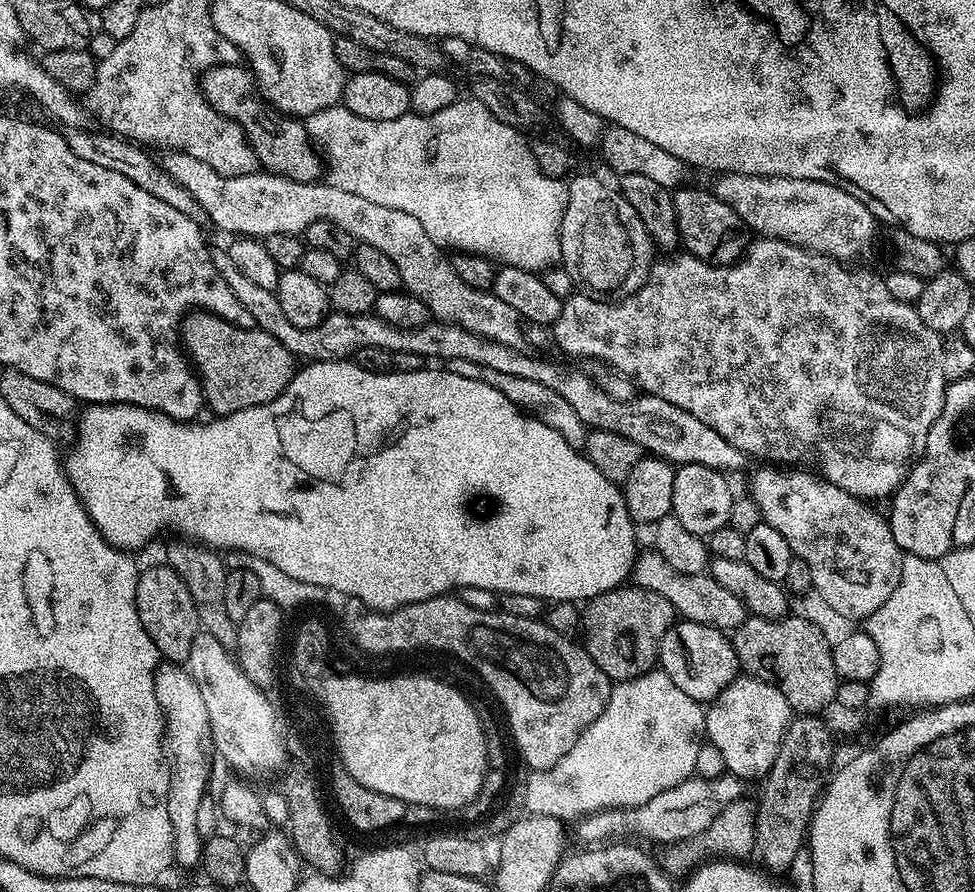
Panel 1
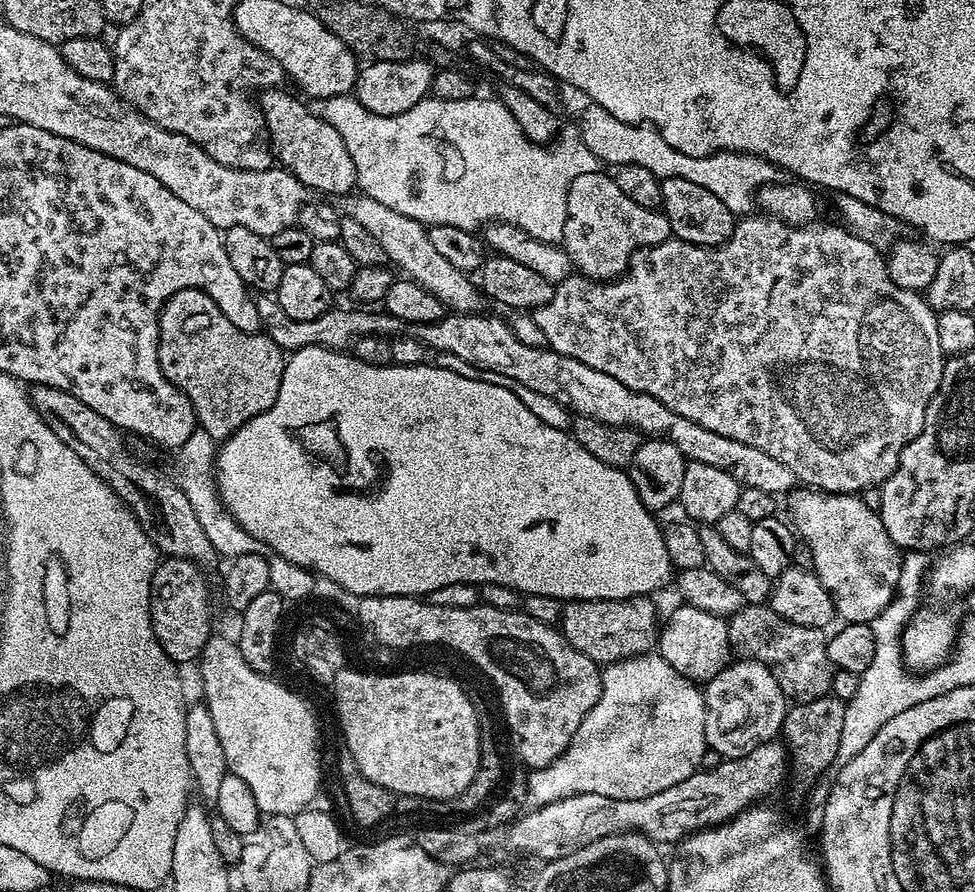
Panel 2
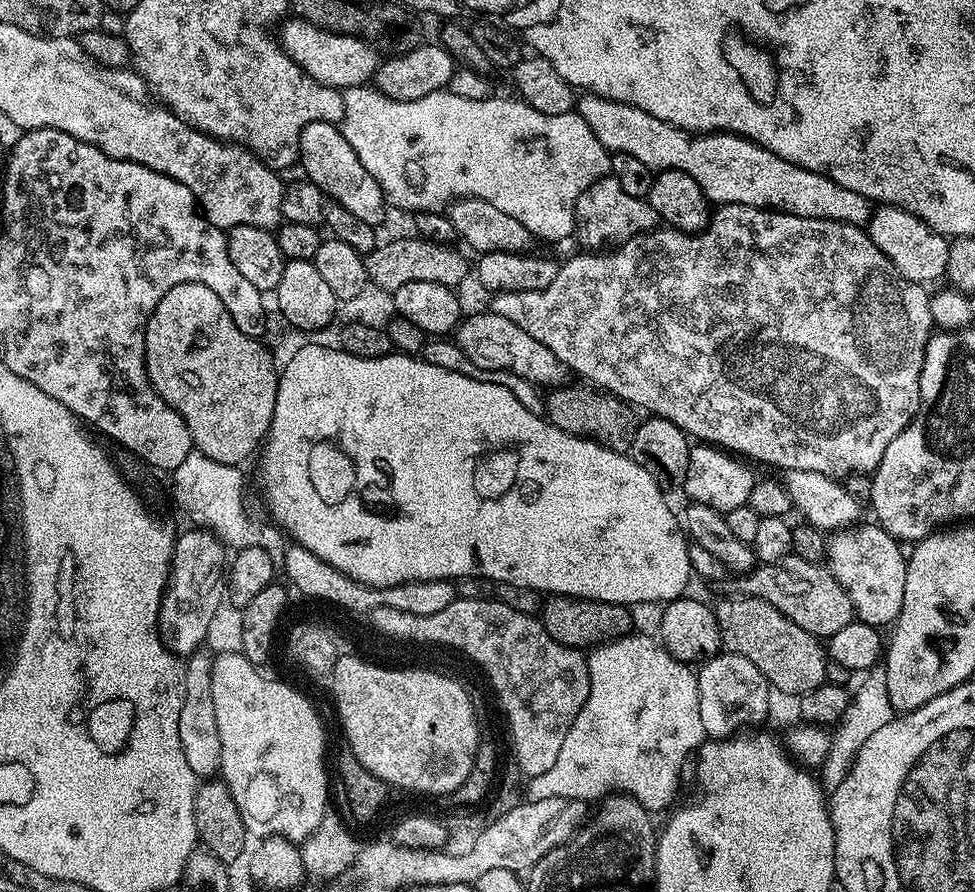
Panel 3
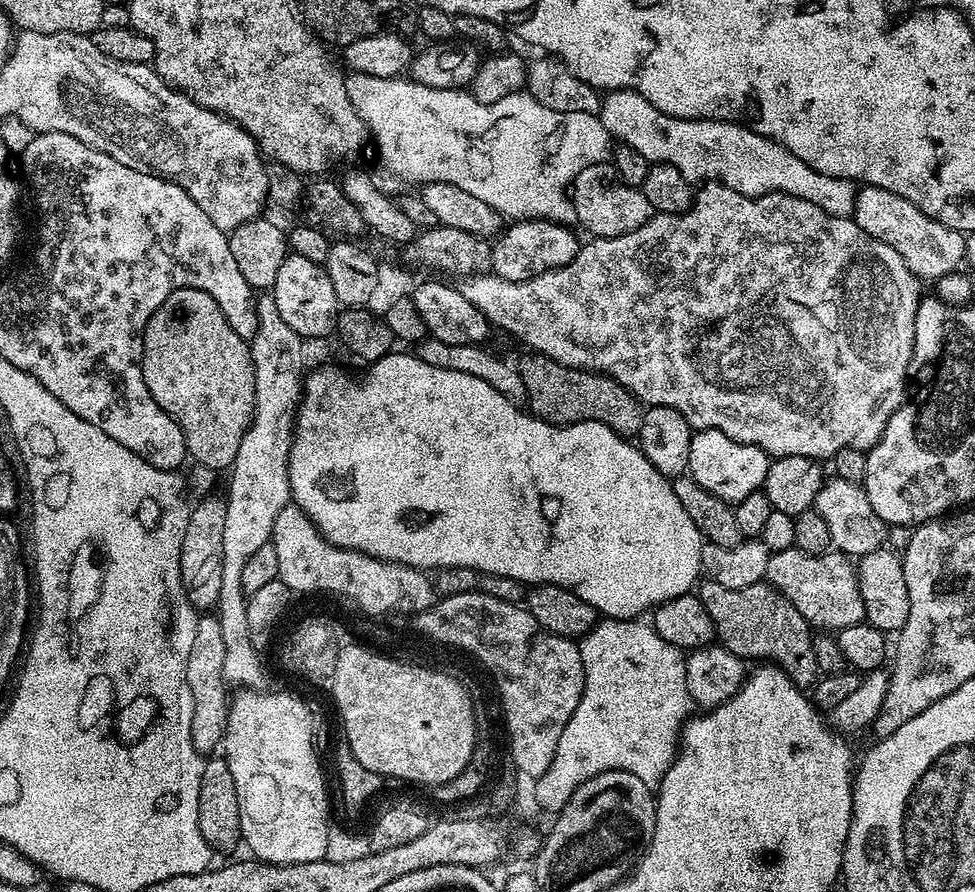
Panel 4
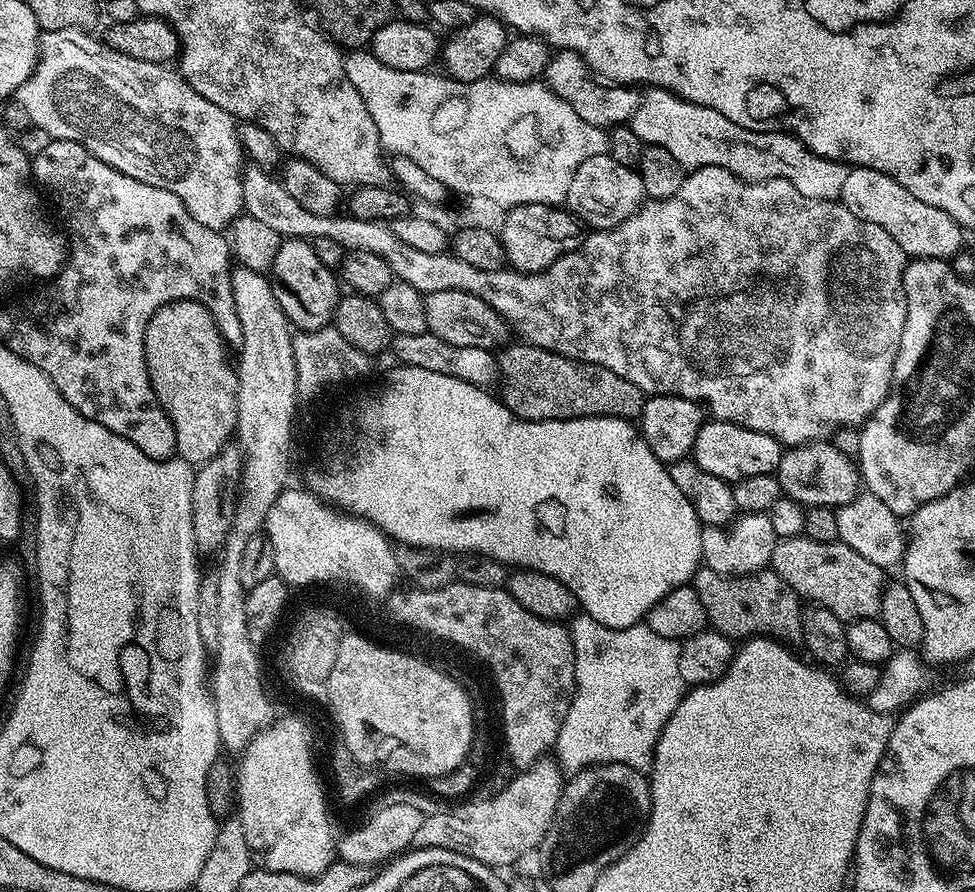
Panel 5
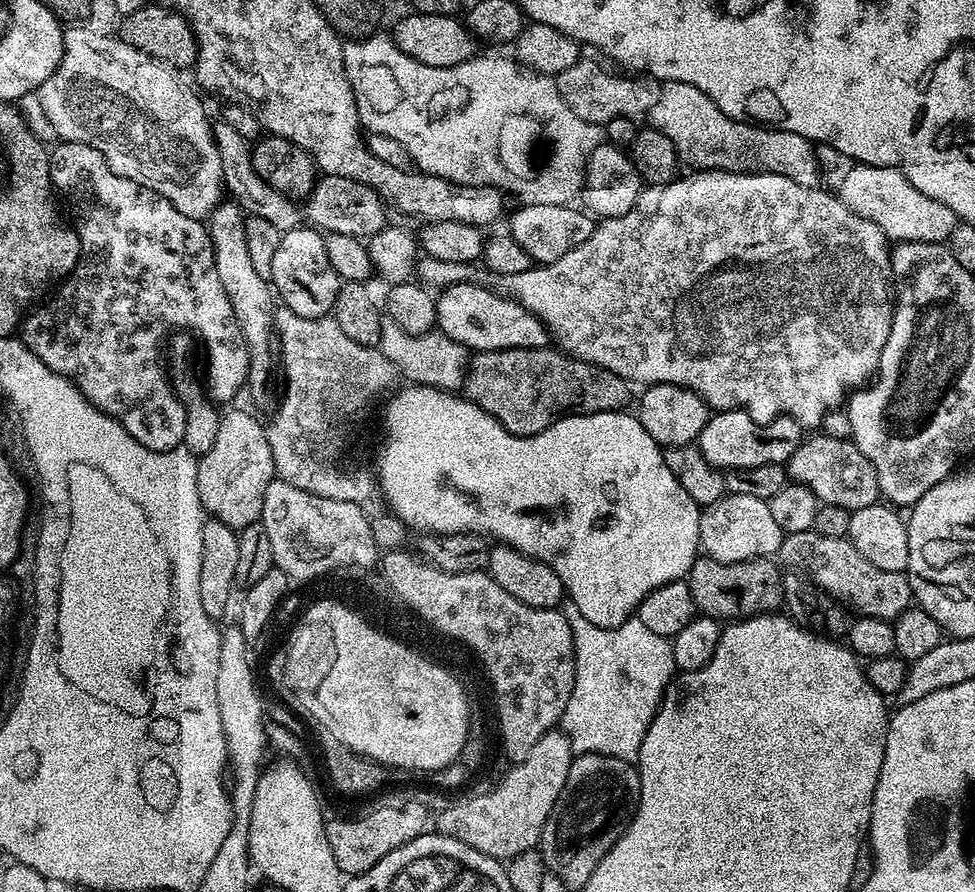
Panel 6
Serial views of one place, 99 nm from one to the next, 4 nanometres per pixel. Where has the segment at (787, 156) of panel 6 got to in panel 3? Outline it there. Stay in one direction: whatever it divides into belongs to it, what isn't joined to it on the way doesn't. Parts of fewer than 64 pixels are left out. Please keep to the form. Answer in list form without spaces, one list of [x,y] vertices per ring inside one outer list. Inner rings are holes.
[[[593,92],[583,93],[578,100],[578,111],[582,118],[586,118],[586,126],[594,130],[594,138],[602,142],[609,152],[630,154],[630,158],[638,158],[638,162],[646,162],[646,166],[653,170],[673,168],[682,170],[702,186],[713,205],[741,204],[755,208],[770,208],[773,212],[789,212],[802,218],[818,218],[819,220],[833,220],[843,224],[857,226],[867,225],[874,211],[873,201],[867,200],[862,194],[854,194],[854,190],[846,190],[846,186],[838,186],[827,174],[811,172],[799,168],[794,162],[786,162],[786,158],[778,158],[770,150],[758,146],[744,136],[734,136],[731,132],[714,132],[711,134],[693,134],[684,132],[672,124],[662,122],[662,118],[654,118],[654,114],[646,114],[646,110],[638,110],[629,104],[607,100],[595,96]]]

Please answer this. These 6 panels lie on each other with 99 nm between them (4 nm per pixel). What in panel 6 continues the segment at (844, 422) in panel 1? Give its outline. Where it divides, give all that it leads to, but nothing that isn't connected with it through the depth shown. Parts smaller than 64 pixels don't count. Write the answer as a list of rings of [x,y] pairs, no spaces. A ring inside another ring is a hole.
[[[223,122],[212,124],[212,136],[218,146],[218,158],[222,158],[222,176],[227,195],[235,200],[247,215],[271,222],[273,226],[278,226],[282,234],[301,227],[301,205],[293,197],[284,196],[278,190],[274,190],[258,176],[258,170],[254,170],[250,141],[242,138],[242,134],[236,133],[231,126],[226,126]],[[696,170],[691,174],[693,176],[681,175],[679,178],[671,180],[669,184],[663,184],[662,186],[645,187],[643,191],[641,191],[638,202],[629,212],[622,214],[621,216],[615,216],[609,220],[601,219],[599,223],[597,223],[596,229],[590,234],[590,238],[586,238],[586,242],[582,242],[582,246],[570,250],[570,254],[562,254],[562,258],[558,258],[550,265],[531,266],[526,269],[524,273],[498,276],[493,275],[487,270],[481,270],[476,264],[467,264],[466,262],[442,262],[442,258],[421,255],[416,262],[416,271],[414,273],[415,279],[429,290],[443,290],[450,286],[454,286],[455,284],[474,283],[480,284],[483,288],[491,288],[492,291],[500,292],[504,296],[511,296],[513,300],[517,300],[519,304],[526,306],[526,310],[530,310],[530,314],[534,314],[541,322],[543,322],[545,328],[548,329],[551,343],[555,345],[559,351],[567,352],[568,355],[573,356],[575,360],[585,360],[591,364],[609,368],[611,372],[618,374],[621,378],[629,382],[635,382],[635,380],[637,380],[637,382],[640,383],[640,386],[647,386],[650,384],[673,384],[674,386],[689,388],[689,390],[696,392],[708,403],[709,409],[719,410],[721,412],[730,412],[733,410],[748,412],[750,418],[759,424],[769,424],[770,421],[781,416],[788,416],[791,420],[796,421],[801,429],[819,429],[821,425],[823,425],[824,419],[827,418],[835,408],[841,407],[841,405],[845,403],[846,397],[853,391],[853,389],[863,385],[865,382],[871,381],[873,377],[875,377],[876,367],[880,365],[880,359],[882,358],[882,348],[886,346],[886,338],[890,338],[892,310],[894,307],[894,284],[892,281],[892,253],[890,251],[890,241],[888,237],[885,236],[882,230],[878,230],[878,226],[874,226],[874,222],[866,222],[866,218],[858,218],[858,214],[854,214],[840,201],[839,195],[832,193],[831,196],[830,193],[823,192],[823,187],[820,186],[815,188],[798,186],[798,182],[790,182],[790,178],[782,178],[782,174],[774,174],[773,172],[753,172],[749,174],[747,172]]]

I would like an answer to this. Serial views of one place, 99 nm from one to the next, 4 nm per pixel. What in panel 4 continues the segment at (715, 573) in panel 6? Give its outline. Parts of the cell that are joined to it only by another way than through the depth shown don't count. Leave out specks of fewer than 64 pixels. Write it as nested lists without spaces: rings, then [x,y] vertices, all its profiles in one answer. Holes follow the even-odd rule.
[[[704,578],[699,581],[698,595],[702,606],[706,606],[706,614],[710,614],[710,622],[714,622],[720,647],[748,662],[774,664],[798,686],[815,685],[818,671],[814,662],[813,629],[778,589],[761,582],[742,586],[742,590],[730,590]]]

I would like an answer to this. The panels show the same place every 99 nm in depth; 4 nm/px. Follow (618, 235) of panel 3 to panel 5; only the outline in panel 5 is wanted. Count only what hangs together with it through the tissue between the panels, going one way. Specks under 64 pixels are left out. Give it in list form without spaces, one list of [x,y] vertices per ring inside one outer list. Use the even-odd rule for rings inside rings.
[[[609,156],[586,158],[578,170],[574,170],[574,178],[570,178],[570,190],[566,207],[573,216],[580,219],[581,224],[592,230],[607,230],[626,222],[626,218],[635,216],[636,211],[646,203],[642,178],[636,168],[627,168],[614,162]]]

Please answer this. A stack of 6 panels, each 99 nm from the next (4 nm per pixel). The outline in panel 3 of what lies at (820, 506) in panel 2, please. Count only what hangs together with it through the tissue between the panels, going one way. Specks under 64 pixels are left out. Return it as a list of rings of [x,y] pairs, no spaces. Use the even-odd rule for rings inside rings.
[[[861,522],[850,528],[831,533],[827,541],[826,567],[850,594],[853,613],[865,624],[891,625],[902,610],[906,594],[908,562],[901,541],[875,522]]]

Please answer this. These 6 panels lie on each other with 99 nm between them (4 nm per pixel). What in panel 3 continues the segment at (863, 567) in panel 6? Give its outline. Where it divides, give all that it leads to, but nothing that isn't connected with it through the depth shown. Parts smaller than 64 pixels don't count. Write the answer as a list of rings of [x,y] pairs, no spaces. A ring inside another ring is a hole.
[[[790,555],[778,562],[757,563],[751,572],[741,575],[739,580],[739,591],[743,595],[757,596],[770,602],[770,606],[774,606],[774,610],[786,614],[786,618],[790,618],[790,622],[794,622],[794,626],[802,626],[802,630],[806,630],[817,638],[827,638],[838,634],[838,630],[842,630],[842,626],[851,624],[854,619],[850,594],[846,594],[846,590],[838,582],[838,578],[834,578],[834,574],[823,563],[816,564],[796,555]]]

